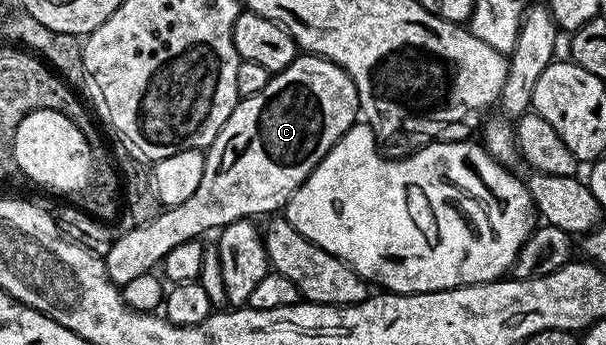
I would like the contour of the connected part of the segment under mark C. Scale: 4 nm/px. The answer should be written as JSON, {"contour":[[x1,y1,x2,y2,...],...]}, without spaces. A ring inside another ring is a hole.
{"contour":[[299,55,282,73,272,74,267,87,263,87,259,95,238,100,219,135,204,150,203,179,199,179,195,192,183,203,162,208,155,219,138,224,133,227,137,229,129,229,114,240,113,252,103,257,110,281,120,287,139,275,154,272,164,262,171,247,204,238,208,229,220,231,236,221,257,219,259,215,273,215,284,210,291,195,358,117,357,88,347,71,326,57]]}

